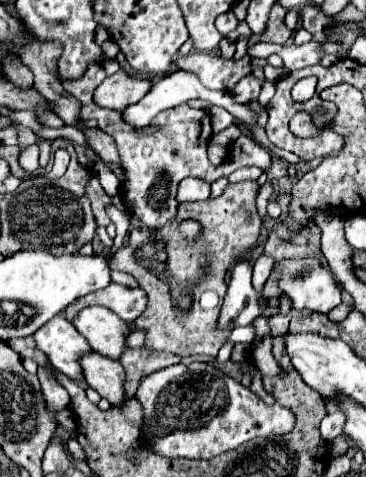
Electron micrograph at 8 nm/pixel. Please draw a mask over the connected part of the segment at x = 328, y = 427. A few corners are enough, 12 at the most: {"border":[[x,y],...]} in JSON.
{"border":[[328,405],[320,423],[322,439],[336,439],[346,421],[338,407]]}

